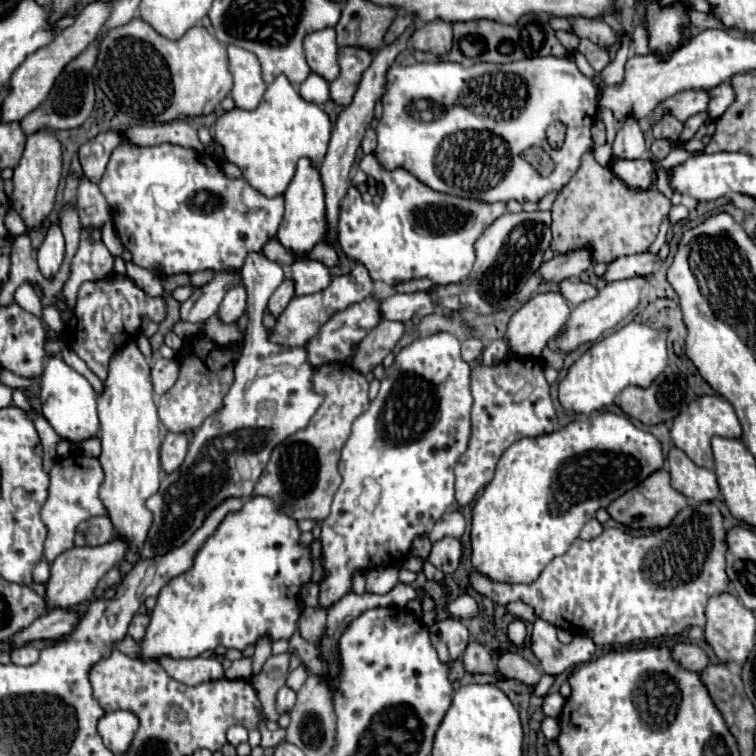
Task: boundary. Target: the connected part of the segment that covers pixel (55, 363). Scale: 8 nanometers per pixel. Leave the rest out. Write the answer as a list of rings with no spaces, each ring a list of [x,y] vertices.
[[[50,354],[40,376],[40,412],[60,434],[60,438],[70,442],[82,442],[98,434],[100,422],[96,412],[96,394],[90,382],[70,368],[58,354]]]

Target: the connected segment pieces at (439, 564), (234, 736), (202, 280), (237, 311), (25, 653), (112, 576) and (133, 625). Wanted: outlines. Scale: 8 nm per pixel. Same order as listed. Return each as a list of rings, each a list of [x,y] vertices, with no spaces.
[[[442,538],[442,540],[434,542],[428,560],[436,568],[440,568],[444,574],[452,574],[460,564],[460,556],[462,556],[460,540],[458,538]]]
[[[232,726],[232,728],[228,728],[226,738],[228,738],[228,744],[238,746],[238,744],[242,744],[242,742],[248,740],[248,730],[244,726]]]
[[[204,270],[204,272],[194,272],[194,274],[190,274],[190,282],[188,282],[188,286],[192,288],[192,290],[198,290],[198,288],[202,288],[202,286],[206,286],[210,280],[212,280],[212,272],[210,270]]]
[[[234,286],[226,292],[216,316],[224,324],[236,324],[244,314],[244,310],[246,310],[246,290],[244,286]]]
[[[24,646],[24,648],[18,648],[12,652],[12,662],[18,664],[18,666],[30,666],[30,664],[36,664],[40,658],[40,650],[34,648],[34,646]]]
[[[114,568],[114,570],[110,570],[110,572],[106,572],[106,576],[98,582],[98,588],[96,588],[96,598],[100,598],[102,594],[104,594],[104,590],[106,588],[110,588],[110,586],[116,586],[120,582],[120,572]]]
[[[136,614],[136,616],[132,618],[132,622],[130,622],[128,634],[130,634],[136,642],[140,642],[142,636],[144,636],[144,632],[146,632],[148,622],[150,622],[150,616],[148,616],[148,614]]]

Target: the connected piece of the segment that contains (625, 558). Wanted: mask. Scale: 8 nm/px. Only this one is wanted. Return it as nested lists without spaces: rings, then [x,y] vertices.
[[[702,502],[702,504],[696,504],[696,506],[686,506],[682,512],[678,512],[678,516],[672,520],[672,524],[668,528],[662,528],[656,534],[650,534],[650,536],[630,536],[630,534],[624,534],[618,528],[606,528],[602,532],[602,536],[598,536],[594,540],[576,540],[570,546],[570,550],[562,556],[556,556],[542,570],[540,578],[532,584],[496,584],[496,582],[488,580],[482,574],[472,574],[470,582],[472,582],[476,592],[486,594],[488,598],[492,598],[494,602],[498,602],[502,606],[506,606],[508,602],[514,602],[514,600],[522,600],[524,604],[528,604],[536,610],[538,618],[542,618],[542,620],[546,620],[554,626],[560,626],[562,630],[566,630],[574,636],[588,636],[590,640],[594,640],[596,646],[610,646],[610,644],[628,644],[632,640],[654,640],[654,638],[660,638],[660,636],[674,636],[674,634],[680,634],[682,630],[686,630],[688,626],[704,626],[704,622],[706,622],[704,608],[706,608],[708,600],[712,596],[718,596],[718,594],[726,592],[726,588],[728,588],[728,576],[724,572],[724,554],[726,554],[726,530],[724,530],[724,524],[722,524],[722,514],[712,502]]]

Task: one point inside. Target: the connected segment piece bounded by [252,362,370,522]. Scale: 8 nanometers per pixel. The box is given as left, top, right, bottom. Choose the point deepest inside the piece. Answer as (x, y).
(302, 475)

